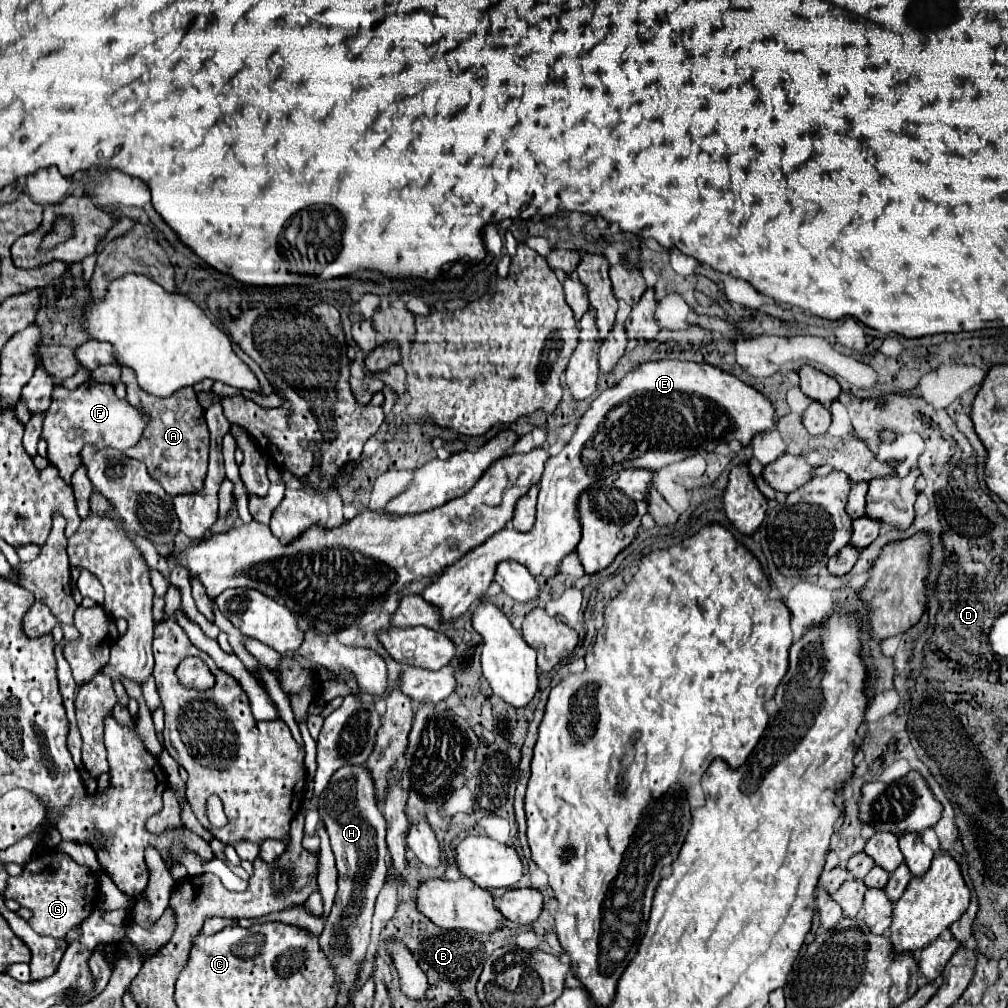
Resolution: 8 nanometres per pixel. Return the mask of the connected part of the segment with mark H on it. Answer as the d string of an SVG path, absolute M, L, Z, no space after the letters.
M343 765L337 769L335 777L329 781L325 793L321 795L319 815L325 821L327 833L331 837L331 847L339 869L339 891L319 943L335 965L339 979L337 1001L343 1001L341 993L347 989L347 985L351 985L351 981L355 981L359 963L365 957L371 933L373 905L377 893L387 881L385 817L377 807L371 771L365 765Z

